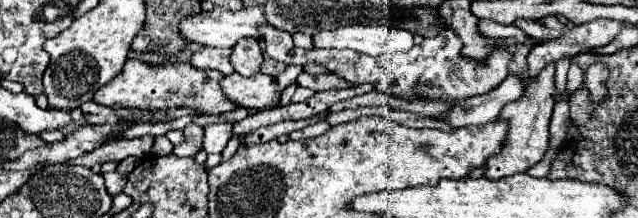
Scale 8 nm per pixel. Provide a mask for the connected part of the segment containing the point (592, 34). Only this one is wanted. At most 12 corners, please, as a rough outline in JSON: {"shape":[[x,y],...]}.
{"shape":[[591,20],[565,36],[535,44],[527,56],[533,80],[547,64],[609,44],[617,20]]}

